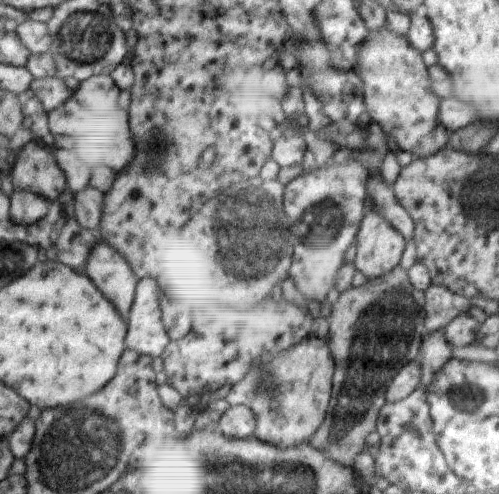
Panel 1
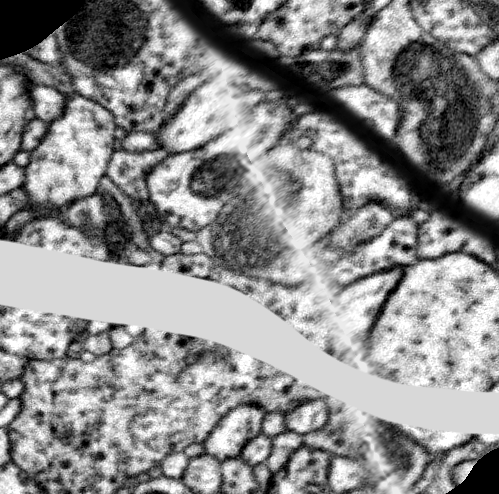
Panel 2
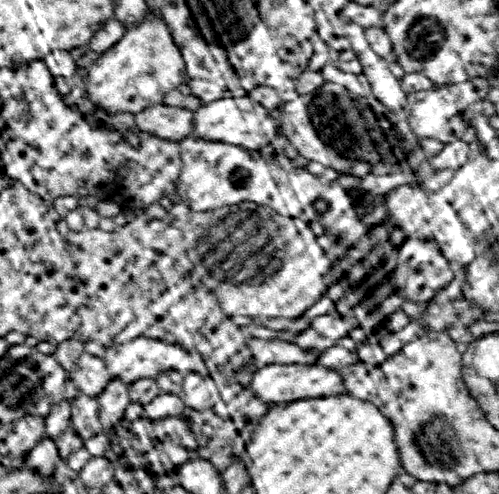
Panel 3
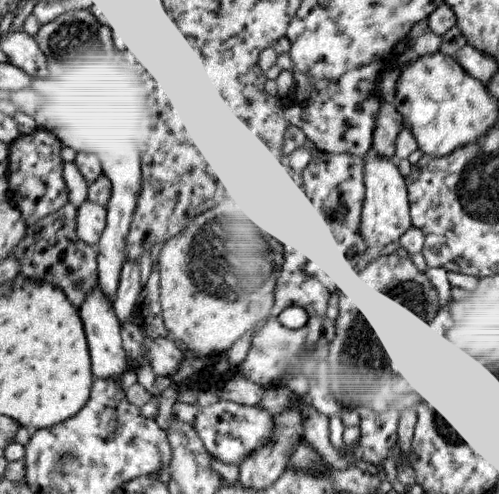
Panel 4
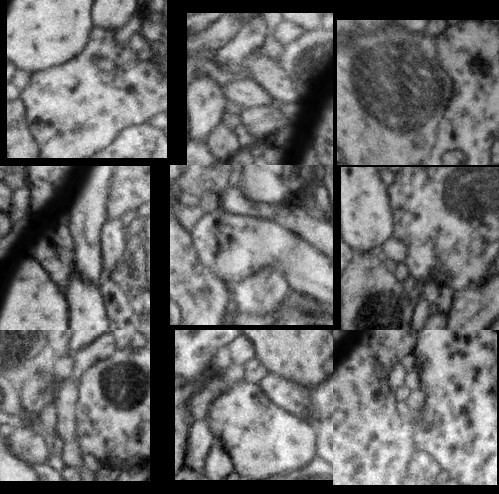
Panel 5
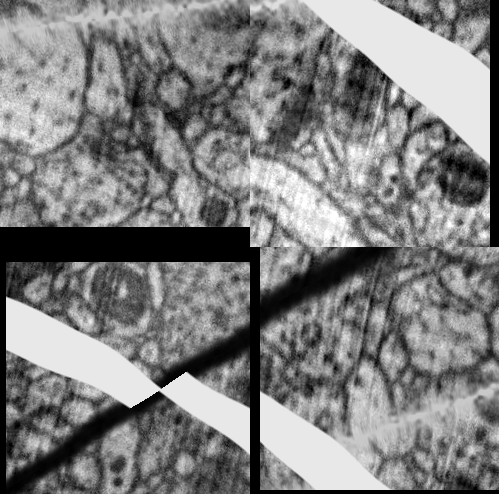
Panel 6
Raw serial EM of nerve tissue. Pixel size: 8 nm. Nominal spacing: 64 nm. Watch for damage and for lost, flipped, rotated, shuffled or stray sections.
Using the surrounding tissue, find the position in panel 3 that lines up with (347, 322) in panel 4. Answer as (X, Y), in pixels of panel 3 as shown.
(329, 152)

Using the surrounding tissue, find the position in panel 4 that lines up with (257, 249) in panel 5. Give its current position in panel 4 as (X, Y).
(254, 435)

